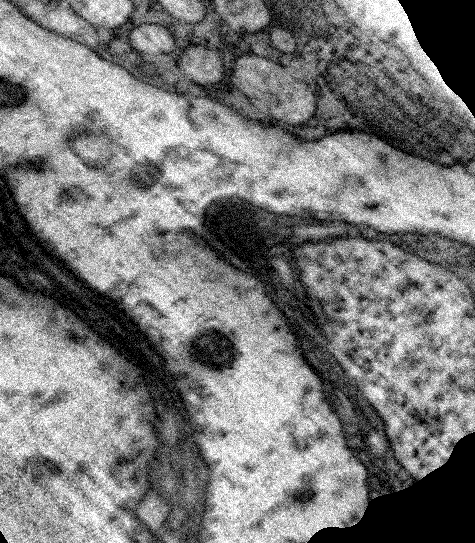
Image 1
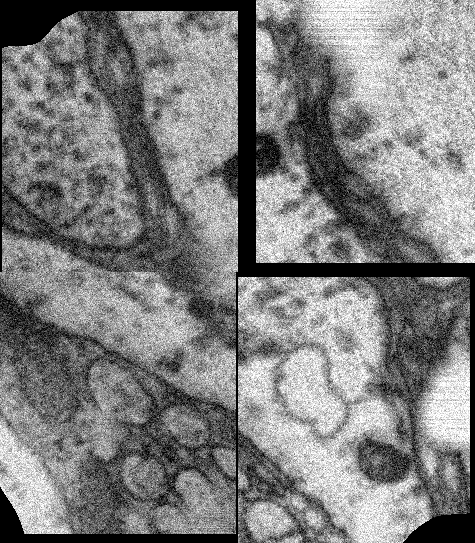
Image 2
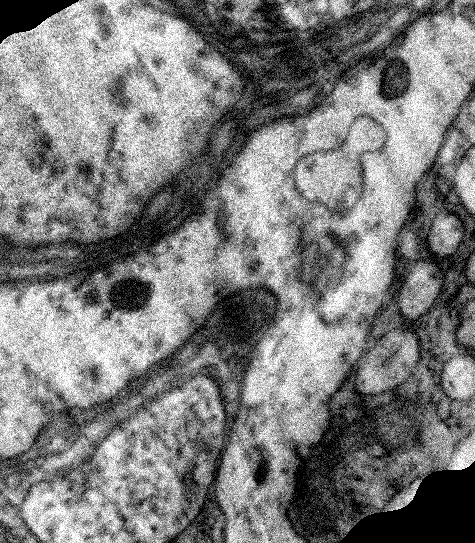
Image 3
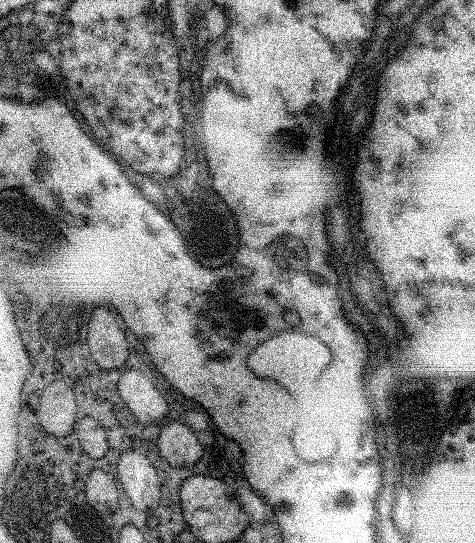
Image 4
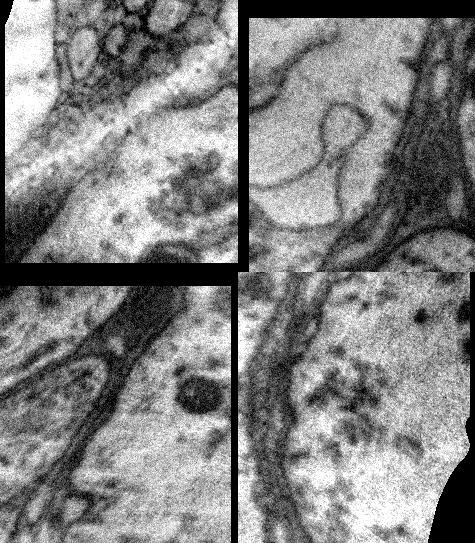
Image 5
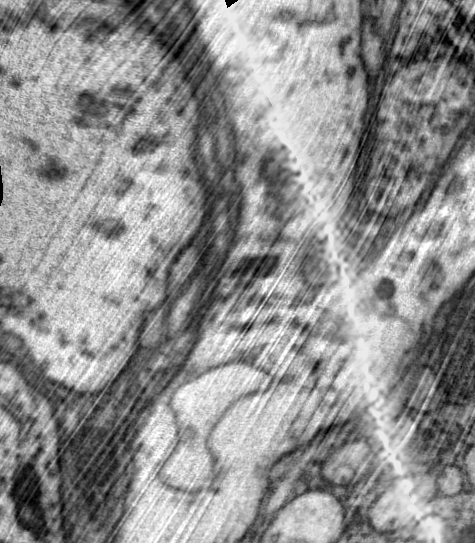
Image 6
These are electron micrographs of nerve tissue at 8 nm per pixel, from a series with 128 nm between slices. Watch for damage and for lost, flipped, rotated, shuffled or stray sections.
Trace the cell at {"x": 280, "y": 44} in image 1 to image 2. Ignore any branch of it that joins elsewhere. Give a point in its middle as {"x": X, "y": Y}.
{"x": 104, "y": 449}

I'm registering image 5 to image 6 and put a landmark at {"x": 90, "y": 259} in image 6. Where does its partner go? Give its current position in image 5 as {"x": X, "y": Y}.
{"x": 394, "y": 333}

